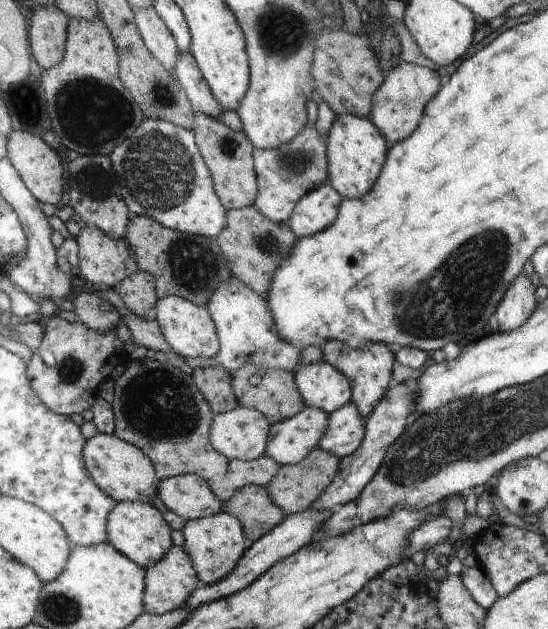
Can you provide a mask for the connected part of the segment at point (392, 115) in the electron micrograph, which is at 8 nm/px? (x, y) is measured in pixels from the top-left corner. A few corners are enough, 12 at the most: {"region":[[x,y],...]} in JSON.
{"region":[[403,60],[372,96],[389,147],[410,136],[440,91],[439,73]]}

